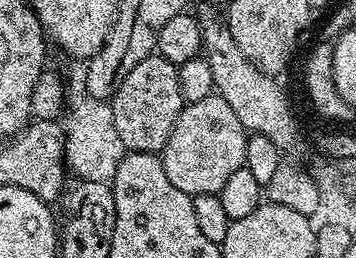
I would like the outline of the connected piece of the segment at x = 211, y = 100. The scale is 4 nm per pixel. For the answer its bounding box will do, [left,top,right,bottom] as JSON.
[161,94,248,198]

